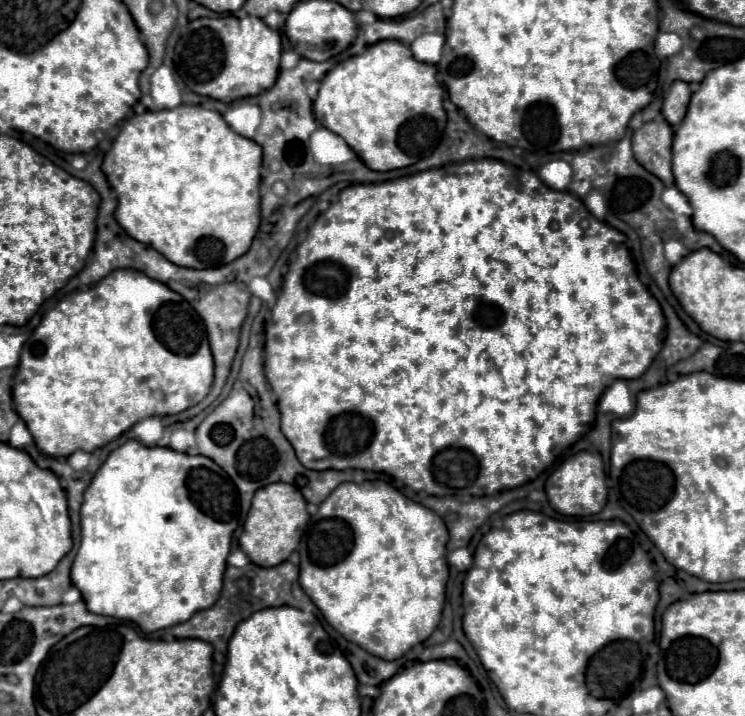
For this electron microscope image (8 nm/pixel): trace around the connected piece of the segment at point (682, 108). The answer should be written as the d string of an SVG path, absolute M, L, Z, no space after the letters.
M677 80L671 84L671 90L663 102L663 116L671 126L677 126L683 120L689 106L689 98L691 98L691 88L687 82Z

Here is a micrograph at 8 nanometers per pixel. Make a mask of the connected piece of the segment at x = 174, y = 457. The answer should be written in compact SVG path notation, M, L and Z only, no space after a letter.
M127 440L123 446L119 446L117 450L109 454L109 458L103 462L103 466L97 470L97 474L93 476L91 484L85 490L85 500L81 506L81 546L71 566L71 580L83 594L83 600L91 612L135 622L145 634L187 622L195 612L211 608L219 598L221 580L223 580L223 572L227 566L225 560L231 550L231 538L233 538L233 530L237 528L237 518L239 518L237 488L227 474L223 478L223 468L219 468L211 458L181 454L171 448L159 448L159 446L147 448L139 444L137 440Z

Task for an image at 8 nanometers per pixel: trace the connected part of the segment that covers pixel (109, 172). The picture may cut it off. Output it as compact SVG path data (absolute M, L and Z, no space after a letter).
M181 104L173 110L159 110L159 112L145 112L145 114L137 114L131 120L127 120L127 124L123 124L119 136L115 138L111 150L107 152L107 160L103 160L103 172L109 180L109 184L113 186L113 190L117 192L117 208L115 208L115 220L119 220L121 228L135 240L153 246L157 252L161 252L163 256L167 256L167 260L171 260L177 266L185 266L185 268L215 268L215 266L223 266L233 262L235 258L243 256L257 230L261 224L261 196L259 196L259 182L261 182L261 146L249 138L239 136L237 132L233 132L227 122L223 120L223 116L217 110L207 110L203 106L187 106Z

